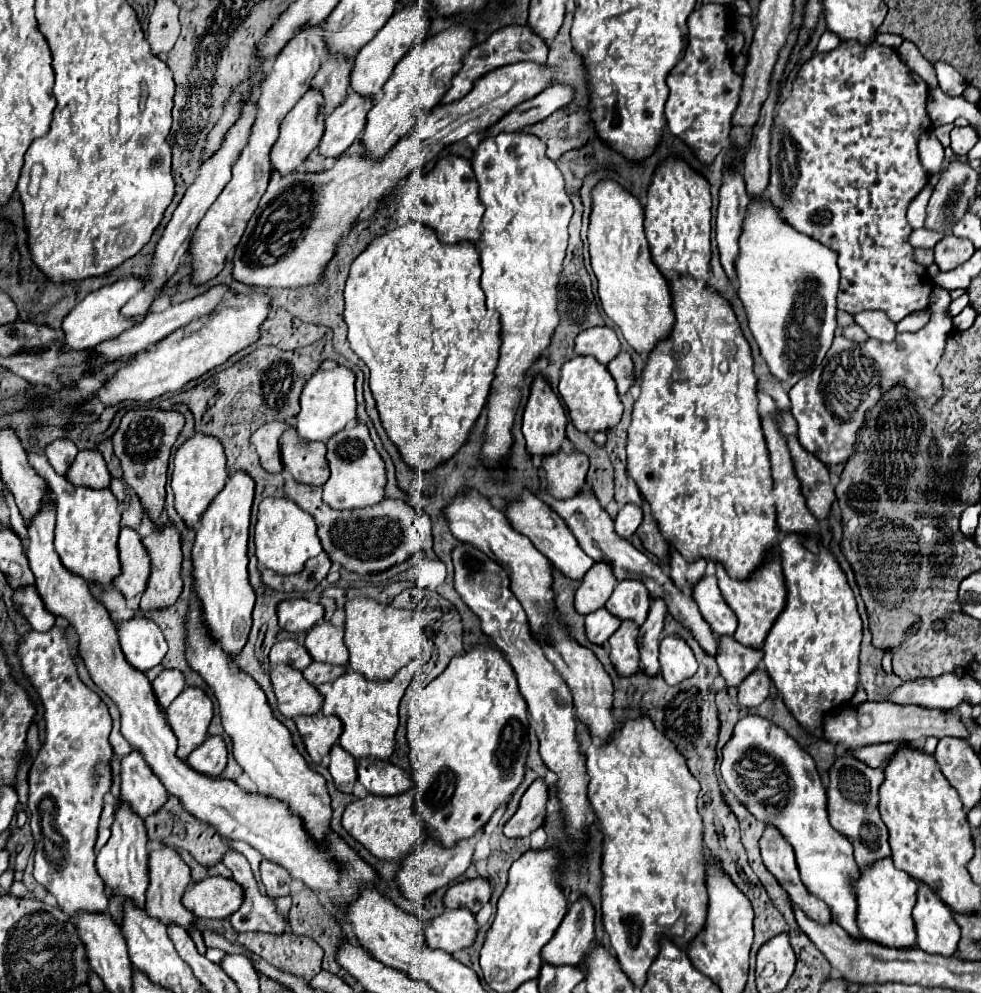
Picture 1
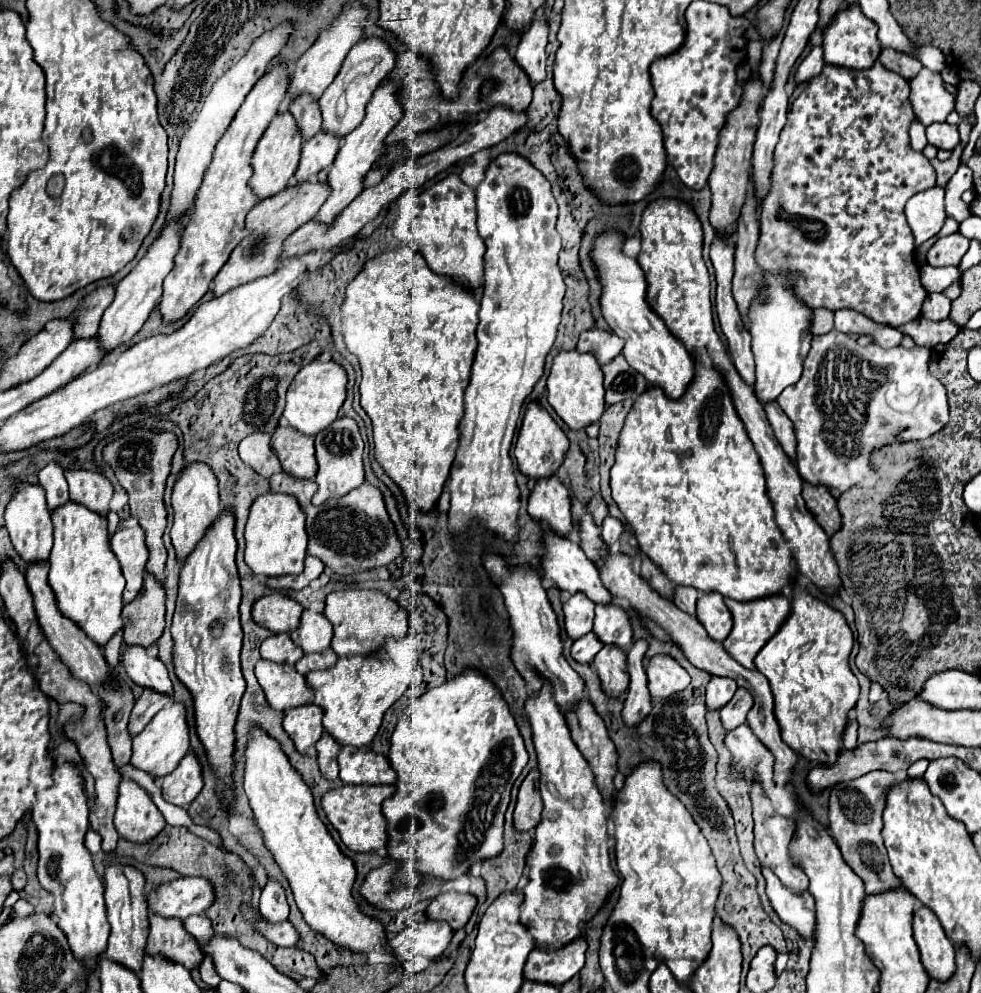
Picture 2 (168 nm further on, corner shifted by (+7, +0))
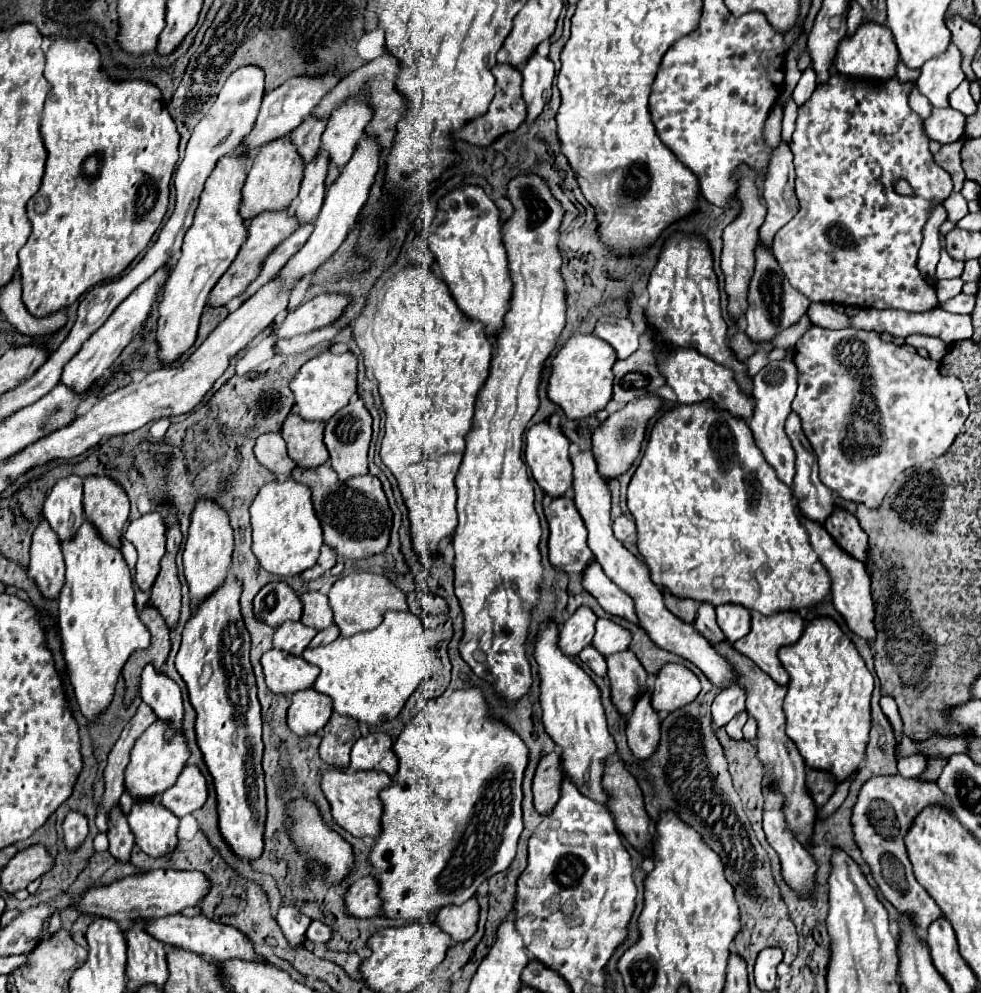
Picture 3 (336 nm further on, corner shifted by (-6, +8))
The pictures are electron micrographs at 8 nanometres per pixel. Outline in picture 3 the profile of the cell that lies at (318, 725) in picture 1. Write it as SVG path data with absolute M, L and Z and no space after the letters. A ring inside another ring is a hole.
M303 689L291 695L291 705L287 711L289 729L299 735L313 735L321 731L333 713L333 699L315 691Z

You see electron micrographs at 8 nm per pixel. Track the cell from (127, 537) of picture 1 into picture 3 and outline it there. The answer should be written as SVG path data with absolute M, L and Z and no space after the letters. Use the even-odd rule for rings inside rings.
M145 513L131 521L125 539L131 541L139 553L135 583L141 591L149 591L159 573L159 561L165 553L165 525L161 513Z

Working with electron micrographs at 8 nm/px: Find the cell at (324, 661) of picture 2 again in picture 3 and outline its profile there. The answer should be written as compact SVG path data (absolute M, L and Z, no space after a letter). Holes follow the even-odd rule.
M333 625L331 629L327 627L327 629L323 629L323 631L319 631L315 637L313 637L313 641L309 643L309 647L319 647L319 645L329 645L329 643L333 643L335 641L335 637L339 637L339 629Z

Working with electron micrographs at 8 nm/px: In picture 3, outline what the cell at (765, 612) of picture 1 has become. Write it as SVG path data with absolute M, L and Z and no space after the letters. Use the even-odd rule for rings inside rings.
M751 611L751 631L741 637L739 641L733 643L733 647L743 653L745 657L749 657L759 669L763 669L771 679L775 679L781 685L787 685L789 677L787 671L783 669L783 665L777 659L777 649L789 643L795 643L803 633L803 617L797 611L779 611L773 615L763 615L759 611Z

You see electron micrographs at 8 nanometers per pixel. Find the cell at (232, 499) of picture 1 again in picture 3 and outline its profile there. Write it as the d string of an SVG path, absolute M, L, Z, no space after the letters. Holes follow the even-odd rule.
M229 575L219 589L195 607L183 627L175 667L187 683L191 705L197 711L197 743L213 775L221 835L239 857L251 861L263 851L263 823L267 811L261 769L261 707L249 661L251 637L245 629L239 605L241 591L243 583Z

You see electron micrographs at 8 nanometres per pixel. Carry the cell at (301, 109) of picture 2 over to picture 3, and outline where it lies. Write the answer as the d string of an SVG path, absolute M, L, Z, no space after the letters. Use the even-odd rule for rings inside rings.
M309 115L295 131L291 131L291 141L297 145L297 151L305 163L309 163L317 155L325 125L327 125L327 119L321 119L321 117L315 119L315 115Z

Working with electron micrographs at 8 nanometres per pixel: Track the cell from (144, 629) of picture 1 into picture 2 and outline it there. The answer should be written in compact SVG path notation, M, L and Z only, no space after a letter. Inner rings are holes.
M126 647L124 667L126 667L128 677L136 685L140 685L144 689L164 693L168 697L174 695L174 687L172 687L172 681L168 679L168 671L166 671L164 663L156 657L150 657L146 649Z

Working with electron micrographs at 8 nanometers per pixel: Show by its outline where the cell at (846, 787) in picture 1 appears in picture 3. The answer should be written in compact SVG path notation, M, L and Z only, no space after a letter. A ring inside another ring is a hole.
M877 775L861 787L851 815L855 843L861 849L865 863L871 867L871 875L879 885L879 891L889 903L895 905L899 913L911 913L923 931L931 921L941 917L941 909L935 905L935 899L915 881L903 837L907 827L911 827L911 819L931 803L943 803L947 807L947 801L935 781L925 781L919 777L905 779L901 775Z

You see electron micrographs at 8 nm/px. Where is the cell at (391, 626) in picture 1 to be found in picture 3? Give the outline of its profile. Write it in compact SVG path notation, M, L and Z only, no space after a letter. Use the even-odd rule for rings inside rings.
M353 571L345 577L339 577L333 583L327 597L335 613L335 625L339 627L343 637L379 627L387 611L409 611L405 593L401 589L397 589L385 575L375 575L375 573L365 573L365 571Z

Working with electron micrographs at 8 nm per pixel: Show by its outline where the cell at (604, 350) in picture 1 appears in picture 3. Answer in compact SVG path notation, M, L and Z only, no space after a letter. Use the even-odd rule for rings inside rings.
M601 317L595 325L593 335L607 341L615 349L617 359L629 357L639 347L639 333L629 319Z

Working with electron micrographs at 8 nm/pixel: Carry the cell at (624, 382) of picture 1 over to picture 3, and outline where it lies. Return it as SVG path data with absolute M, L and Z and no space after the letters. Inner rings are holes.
M637 349L627 359L613 365L613 401L625 405L633 399L653 395L661 385L665 385L663 375L657 371L655 357L649 349Z

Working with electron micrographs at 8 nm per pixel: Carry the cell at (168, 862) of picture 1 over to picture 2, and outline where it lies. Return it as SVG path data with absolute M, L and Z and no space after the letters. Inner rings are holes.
M150 913L150 935L148 949L150 955L162 955L162 959L170 959L182 963L188 971L200 969L204 955L198 951L194 937L184 929L182 919L166 919Z

